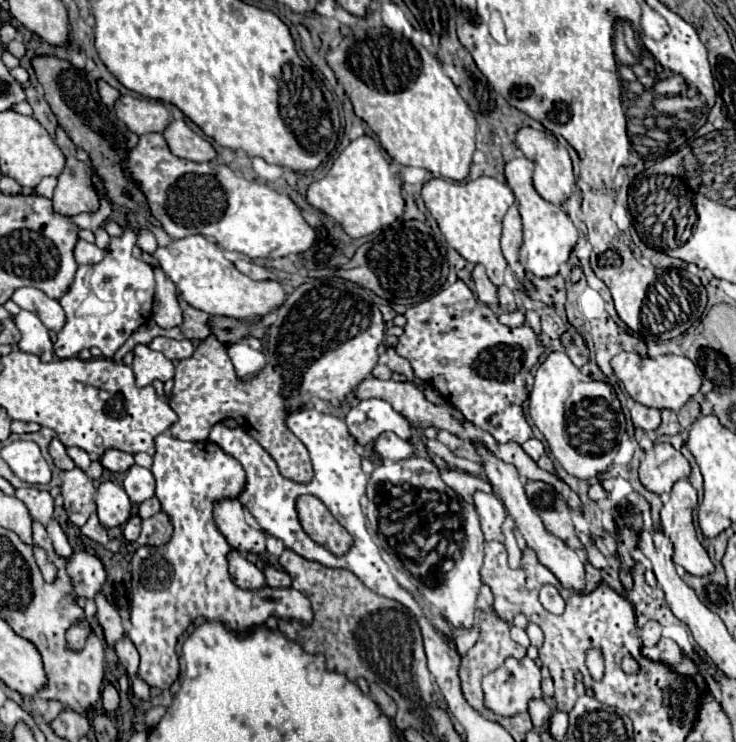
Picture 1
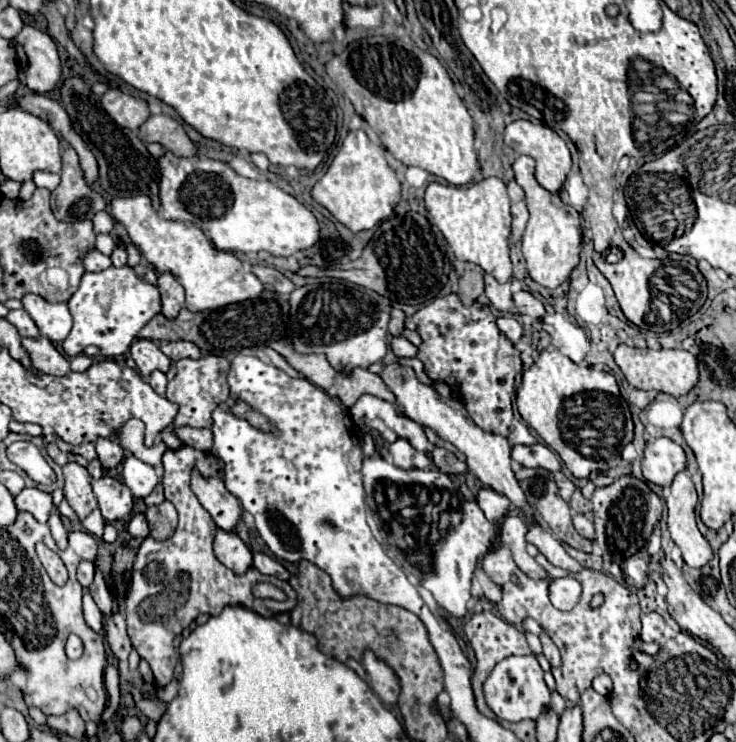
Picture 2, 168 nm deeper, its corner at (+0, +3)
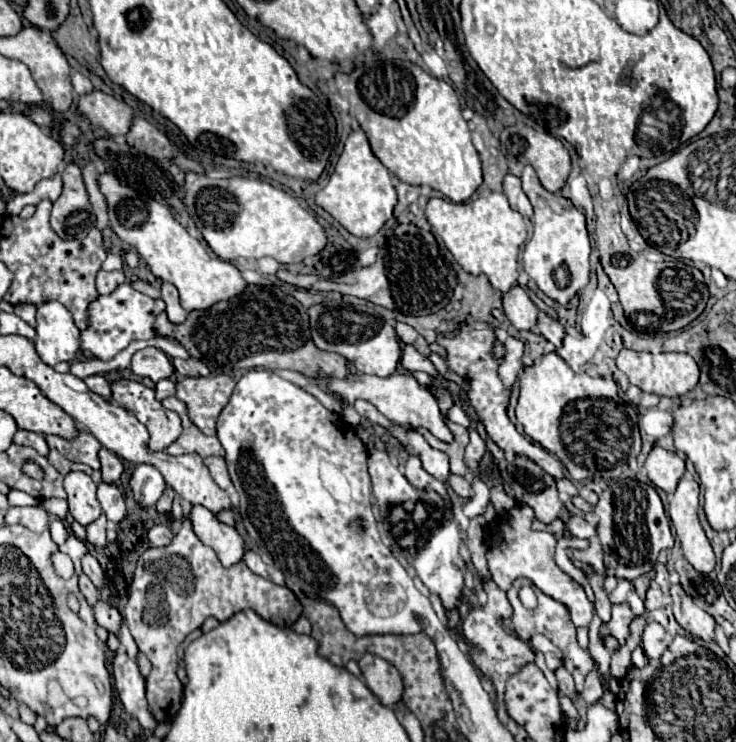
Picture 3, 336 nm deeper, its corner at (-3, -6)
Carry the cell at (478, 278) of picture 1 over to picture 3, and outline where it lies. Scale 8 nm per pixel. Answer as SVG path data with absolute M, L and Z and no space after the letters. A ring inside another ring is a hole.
M513 286L507 294L503 294L503 308L507 318L517 330L533 330L537 324L539 308L527 296L521 286Z

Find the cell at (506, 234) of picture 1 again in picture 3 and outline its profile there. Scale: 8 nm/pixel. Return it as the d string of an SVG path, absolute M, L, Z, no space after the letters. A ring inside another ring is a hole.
M505 174L503 178L503 192L511 204L513 210L517 210L519 214L523 214L525 218L531 218L533 216L533 210L531 210L531 204L529 204L529 198L525 196L523 188L521 188L521 180L513 174Z

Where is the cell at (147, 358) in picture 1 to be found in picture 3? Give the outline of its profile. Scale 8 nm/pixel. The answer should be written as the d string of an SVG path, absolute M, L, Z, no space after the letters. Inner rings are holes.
M147 346L133 354L131 372L141 378L151 378L153 382L159 382L161 379L169 378L174 372L174 367L162 350Z

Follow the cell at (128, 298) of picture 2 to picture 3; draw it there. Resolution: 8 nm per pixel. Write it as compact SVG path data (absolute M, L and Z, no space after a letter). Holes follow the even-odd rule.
M129 282L121 284L113 294L99 296L89 306L89 326L81 330L81 350L91 350L95 358L111 360L133 340L151 340L157 338L153 328L155 316L165 310L163 300L153 300L137 292Z

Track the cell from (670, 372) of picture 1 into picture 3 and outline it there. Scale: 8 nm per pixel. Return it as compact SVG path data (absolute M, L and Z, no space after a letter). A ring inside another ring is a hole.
M625 348L617 356L617 368L629 378L631 384L657 396L683 396L691 392L699 382L699 366L689 354L677 354L677 352L651 354Z

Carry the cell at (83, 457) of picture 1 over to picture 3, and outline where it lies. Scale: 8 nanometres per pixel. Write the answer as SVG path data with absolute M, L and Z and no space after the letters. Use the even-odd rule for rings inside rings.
M79 430L79 434L73 440L65 440L61 436L45 436L45 440L51 448L57 448L71 462L87 464L93 470L101 468L99 458L97 458L97 452L101 450L101 444L93 434L89 434L85 430Z

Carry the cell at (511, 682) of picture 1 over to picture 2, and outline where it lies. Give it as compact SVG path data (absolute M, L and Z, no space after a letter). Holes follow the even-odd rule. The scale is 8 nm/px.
M510 655L502 659L488 679L484 681L484 697L488 707L506 721L536 719L544 707L548 707L550 691L544 683L544 671L534 655Z

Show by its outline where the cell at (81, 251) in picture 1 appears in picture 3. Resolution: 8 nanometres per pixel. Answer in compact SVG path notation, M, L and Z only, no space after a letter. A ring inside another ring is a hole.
M101 270L97 274L97 290L99 290L99 294L111 294L123 282L125 282L123 272L105 272L105 270Z

